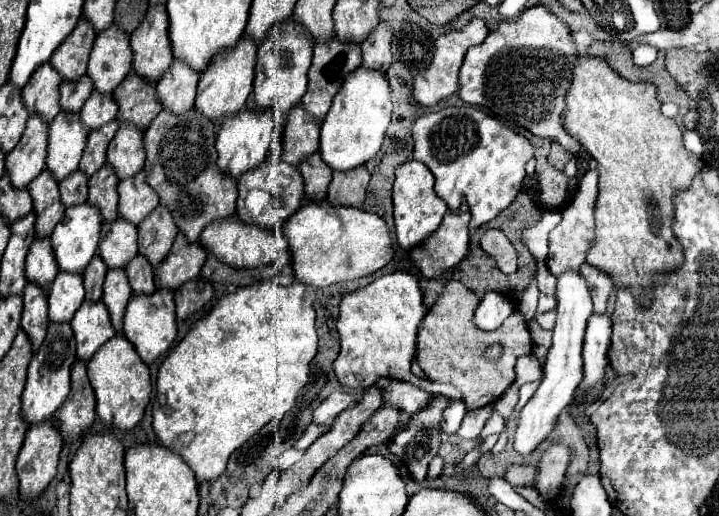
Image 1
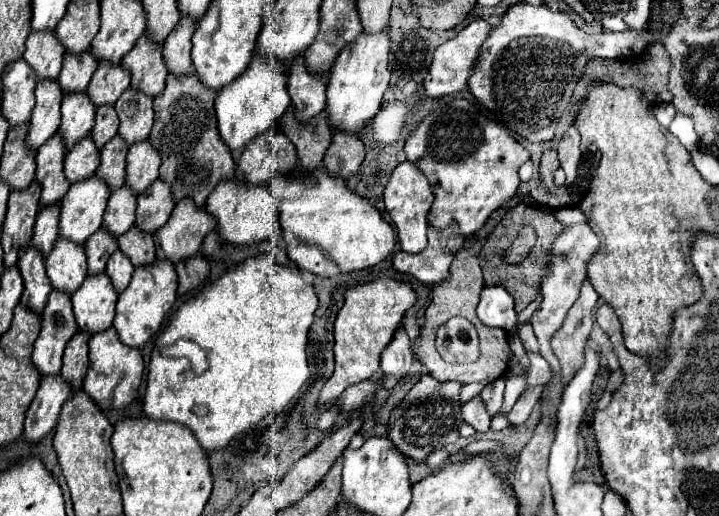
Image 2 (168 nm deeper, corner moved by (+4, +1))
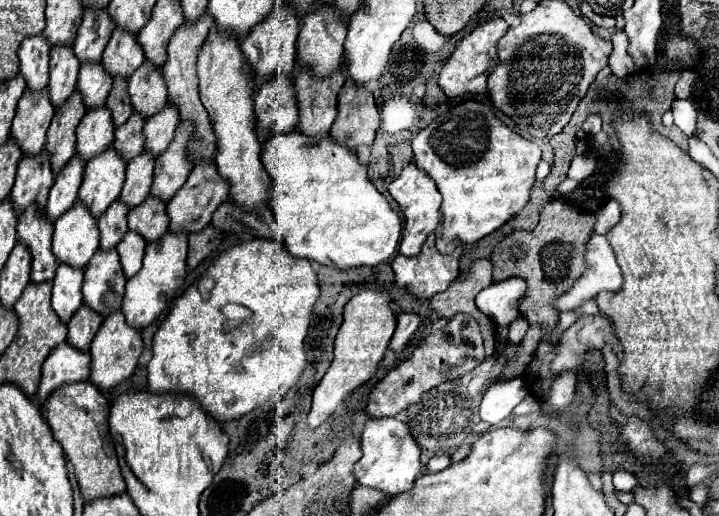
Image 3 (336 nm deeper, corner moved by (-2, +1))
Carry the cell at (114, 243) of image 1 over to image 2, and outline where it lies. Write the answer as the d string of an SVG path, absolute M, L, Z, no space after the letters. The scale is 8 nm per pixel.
M123 184L109 196L109 202L103 214L103 226L113 236L127 232L135 224L135 208L137 208L137 196L127 184Z

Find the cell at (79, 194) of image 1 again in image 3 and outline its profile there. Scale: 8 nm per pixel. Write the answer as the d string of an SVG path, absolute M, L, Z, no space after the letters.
M89 110L77 128L77 156L89 162L113 144L111 114L105 110Z

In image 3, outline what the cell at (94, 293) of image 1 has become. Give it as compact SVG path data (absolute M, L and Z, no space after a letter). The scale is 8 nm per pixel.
M113 202L103 218L97 220L99 234L101 234L101 250L113 250L127 232L127 206L123 202Z

